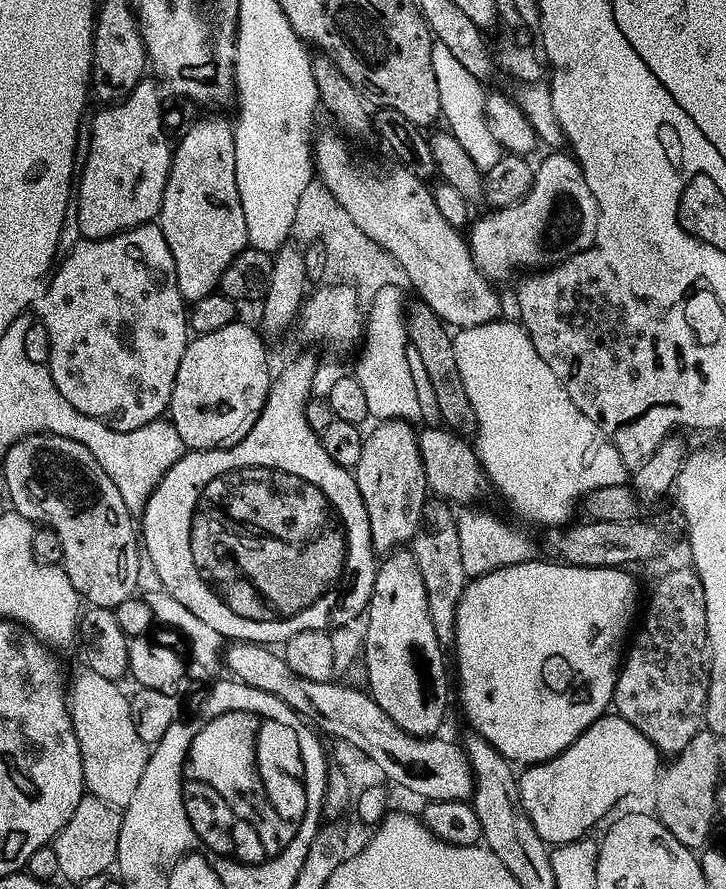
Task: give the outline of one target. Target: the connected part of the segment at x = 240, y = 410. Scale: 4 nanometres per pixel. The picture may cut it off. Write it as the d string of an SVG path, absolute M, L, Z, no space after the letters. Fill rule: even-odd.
M235 322L222 327L220 330L214 330L213 333L202 333L195 338L189 339L186 350L182 354L182 362L178 362L178 374L174 378L174 390L172 391L172 401L168 403L168 412L170 413L170 422L178 430L178 438L182 438L185 449L199 450L209 452L212 448L227 448L237 444L239 440L244 440L246 434L254 426L254 422L260 417L260 412L264 408L264 403L268 400L268 390L272 387L273 377L268 376L268 352L264 349L265 341L261 333L255 327L251 328L248 324Z

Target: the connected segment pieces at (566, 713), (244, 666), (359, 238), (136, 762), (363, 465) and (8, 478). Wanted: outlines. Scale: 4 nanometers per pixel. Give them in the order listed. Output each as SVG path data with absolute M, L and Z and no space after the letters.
M529 558L522 561L520 564L506 565L502 568L494 569L493 572L488 572L484 576L477 576L469 579L464 586L464 593L462 598L458 602L458 610L456 611L456 626L454 629L454 641L456 640L456 672L454 668L454 676L460 679L460 704L464 707L464 716L468 719L468 724L475 735L486 738L486 742L490 742L490 746L494 746L507 760L515 762L520 766L527 766L529 764L541 764L544 760L554 758L560 752L566 751L569 746L577 738L579 738L585 730L592 725L592 723L602 715L605 715L609 711L612 702L612 691L616 689L616 674L622 664L622 653L626 648L626 637L629 635L628 623L633 620L637 615L636 612L636 580L631 576L627 567L621 566L619 568L583 568L582 566L570 566L563 562L555 562L556 564L547 564L544 560L536 560L536 558Z
M247 642L233 643L223 653L222 660L233 677L242 684L249 684L263 692L278 697L305 719L313 720L332 736L345 740L352 748L357 748L368 760L373 760L390 779L401 784L408 792L421 796L421 801L463 800L471 801L476 788L472 767L463 747L452 740L411 736L402 730L378 706L367 691L347 688L332 680L310 682L290 670L279 651L262 644Z
M313 178L302 190L302 195L295 208L294 222L292 223L293 241L302 246L311 242L329 240L334 238L332 270L336 272L341 281L348 283L354 288L358 298L371 298L385 286L396 286L400 291L409 291L412 287L406 270L394 262L390 253L382 250L376 242L371 241L362 233L350 214L346 213L336 198L331 194L329 188L319 178Z
M84 670L70 684L70 719L80 747L85 789L117 810L127 808L130 798L134 798L150 755L142 738L138 738L129 697L124 697L120 687L117 681L102 678L102 674L90 670Z
M385 420L377 423L375 427L372 433L367 433L354 475L370 522L372 547L377 553L387 554L407 545L420 531L424 518L424 506L430 493L420 457L420 438L417 429L412 429L415 427L407 420Z
M37 434L35 436L25 436L23 440L19 440L16 444L9 446L8 453L2 457L2 464L4 464L4 484L8 487L9 498L12 499L11 507L19 516L25 516L27 520L39 522L43 527L54 530L58 534L58 538L61 539L62 554L64 556L62 567L64 573L70 578L76 593L87 601L89 605L98 608L111 608L113 610L122 602L133 599L135 592L132 591L135 590L136 583L140 580L140 556L142 560L142 548L138 543L138 528L137 525L136 528L132 525L132 520L134 520L133 513L128 511L126 502L122 502L122 494L118 494L118 486L114 486L114 482L110 482L106 470L102 470L102 466L98 466L94 454L90 454L90 450L86 450L86 446L82 446L82 442L77 440L62 438L61 436Z

